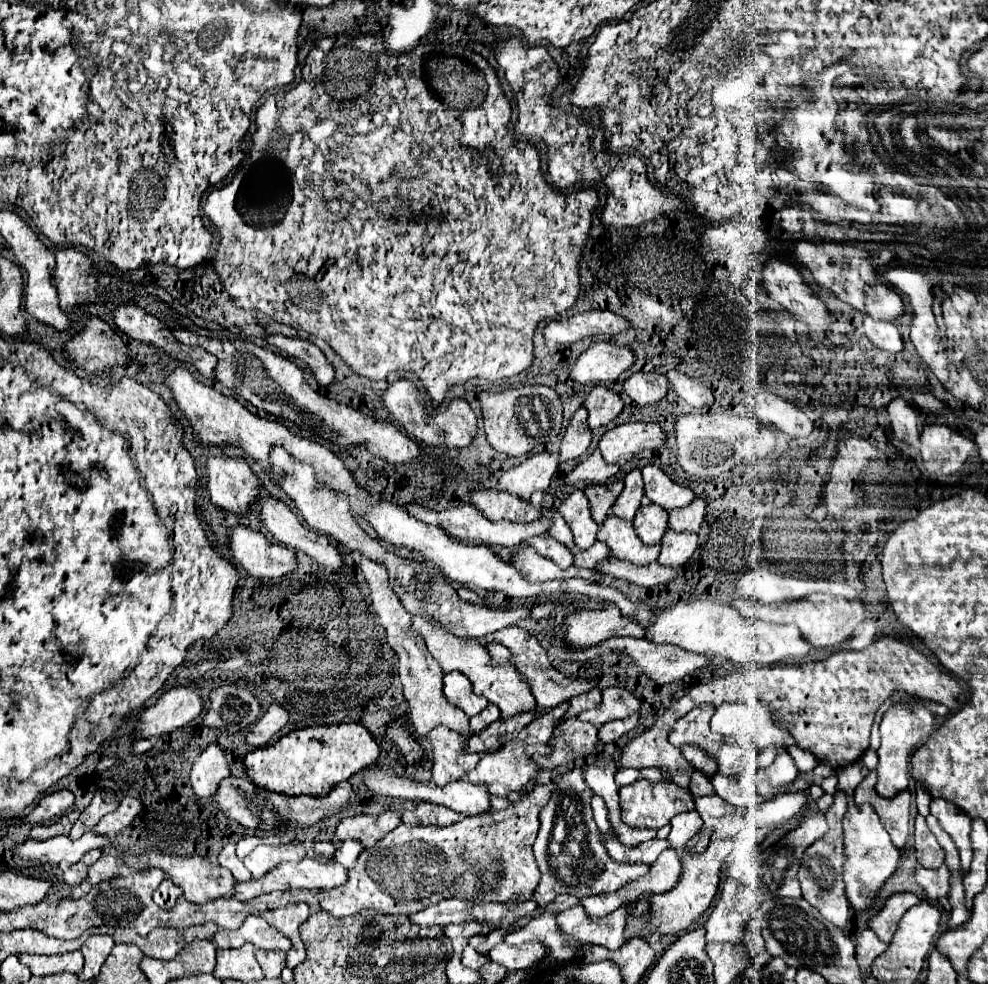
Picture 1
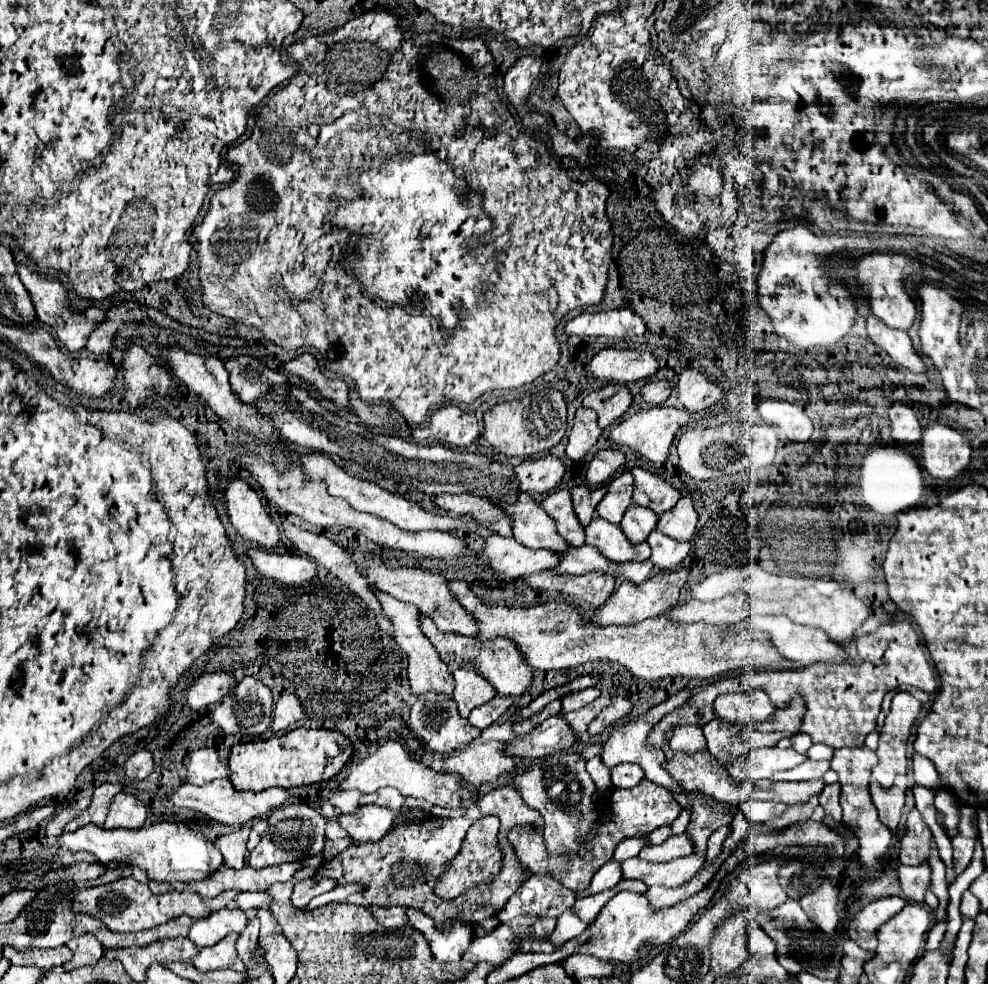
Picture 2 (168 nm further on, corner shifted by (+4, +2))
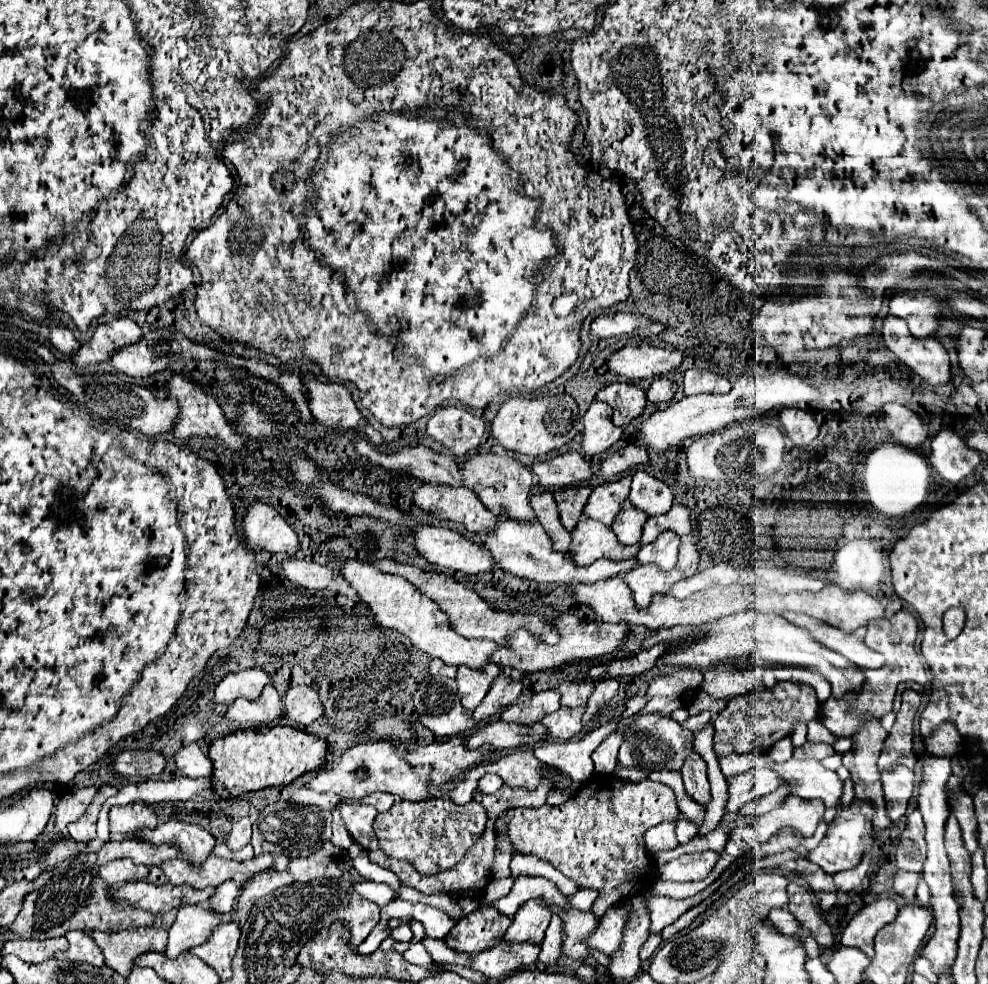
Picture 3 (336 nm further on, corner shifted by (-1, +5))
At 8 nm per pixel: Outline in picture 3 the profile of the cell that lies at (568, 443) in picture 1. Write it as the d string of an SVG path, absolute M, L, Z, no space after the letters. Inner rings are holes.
M594 402L584 414L582 448L588 456L602 454L620 440L622 428L612 424L612 408L606 402Z

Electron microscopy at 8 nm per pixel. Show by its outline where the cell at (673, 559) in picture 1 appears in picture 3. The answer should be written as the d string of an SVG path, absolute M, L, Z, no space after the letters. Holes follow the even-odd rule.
M662 532L652 544L646 544L636 554L636 560L640 564L656 564L662 570L672 570L678 560L678 548L680 548L680 536L674 532Z

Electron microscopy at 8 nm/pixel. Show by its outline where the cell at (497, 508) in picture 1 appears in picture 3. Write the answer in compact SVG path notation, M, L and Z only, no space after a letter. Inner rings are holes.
M422 484L412 494L414 506L430 512L438 520L450 520L462 524L468 532L482 534L494 526L494 514L480 504L480 500L468 488L450 488L436 484Z

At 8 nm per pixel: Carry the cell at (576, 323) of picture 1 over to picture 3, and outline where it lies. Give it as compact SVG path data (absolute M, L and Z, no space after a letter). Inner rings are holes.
M616 312L616 314L602 314L592 322L592 334L600 338L612 336L658 336L664 330L660 322L652 322L646 316L630 314L630 312Z

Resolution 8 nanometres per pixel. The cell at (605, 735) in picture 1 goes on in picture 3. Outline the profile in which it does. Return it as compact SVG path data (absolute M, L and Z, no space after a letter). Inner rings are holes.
M604 678L600 682L594 682L594 692L586 702L584 724L588 724L592 718L596 718L600 708L608 706L616 698L616 692L618 692L618 680L616 678Z

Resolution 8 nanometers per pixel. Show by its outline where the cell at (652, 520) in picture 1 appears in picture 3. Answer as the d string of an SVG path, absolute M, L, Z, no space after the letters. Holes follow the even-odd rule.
M628 508L616 516L610 528L614 530L616 538L622 544L638 544L646 518L648 518L646 512L640 512L638 508Z

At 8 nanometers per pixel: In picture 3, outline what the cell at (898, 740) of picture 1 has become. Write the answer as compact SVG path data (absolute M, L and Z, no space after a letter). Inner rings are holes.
M904 690L902 708L896 716L896 722L886 738L880 758L878 758L880 770L892 770L898 764L914 768L916 756L912 750L912 724L914 724L914 716L916 716L918 708L920 708L920 694L914 690Z

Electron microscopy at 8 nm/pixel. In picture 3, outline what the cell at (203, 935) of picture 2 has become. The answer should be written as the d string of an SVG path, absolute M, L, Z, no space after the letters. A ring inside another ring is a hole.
M190 904L180 906L172 928L168 928L168 944L164 956L176 958L180 952L204 944L220 922L222 922L220 914L208 912L200 906L190 906Z

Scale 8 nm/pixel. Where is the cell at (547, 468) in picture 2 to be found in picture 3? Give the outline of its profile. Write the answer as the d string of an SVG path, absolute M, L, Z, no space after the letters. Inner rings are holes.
M566 452L556 458L534 462L532 472L546 490L574 486L578 482L590 480L594 474L588 460L578 452Z

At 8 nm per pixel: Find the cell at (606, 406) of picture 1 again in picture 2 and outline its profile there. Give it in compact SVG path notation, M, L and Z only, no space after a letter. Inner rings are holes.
M607 385L603 389L597 389L589 393L583 399L583 407L591 407L597 411L597 423L601 429L609 427L613 421L617 421L627 407L631 405L633 395L623 385Z

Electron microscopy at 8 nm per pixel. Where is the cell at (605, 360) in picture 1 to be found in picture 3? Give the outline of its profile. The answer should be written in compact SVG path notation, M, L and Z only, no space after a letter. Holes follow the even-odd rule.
M626 346L612 354L608 366L628 380L642 380L662 376L682 364L688 350L668 350L654 346Z

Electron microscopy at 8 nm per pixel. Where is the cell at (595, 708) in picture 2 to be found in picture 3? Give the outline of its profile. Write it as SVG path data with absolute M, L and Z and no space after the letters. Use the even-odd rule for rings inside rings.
M560 706L556 712L544 716L540 720L546 728L546 734L554 740L570 740L582 730L582 714L584 708L564 708Z

